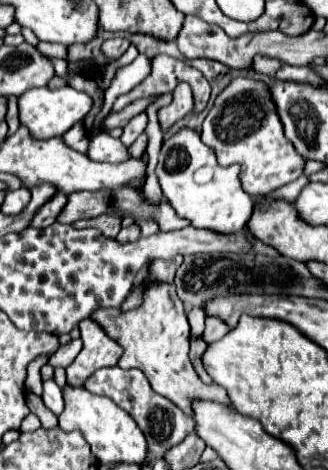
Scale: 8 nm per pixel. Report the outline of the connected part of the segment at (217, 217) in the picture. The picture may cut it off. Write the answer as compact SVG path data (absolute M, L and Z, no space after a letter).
M182 129L162 143L160 161L156 167L160 187L176 213L190 221L196 229L214 229L218 233L238 233L252 215L254 199L242 191L238 179L240 167L220 167L214 151L200 141L192 129Z

